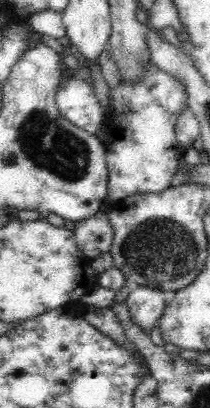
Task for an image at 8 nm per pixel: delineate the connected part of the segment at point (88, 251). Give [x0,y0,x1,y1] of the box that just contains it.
[73,214,113,260]

